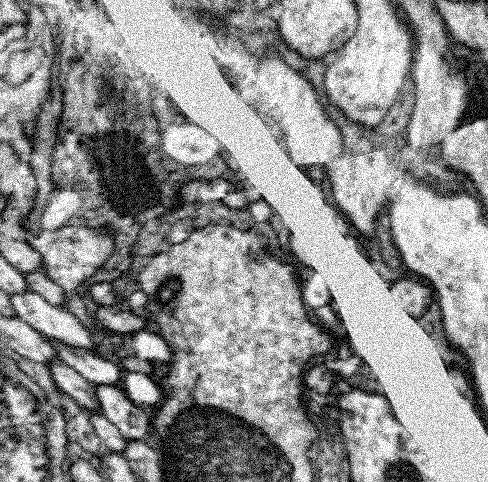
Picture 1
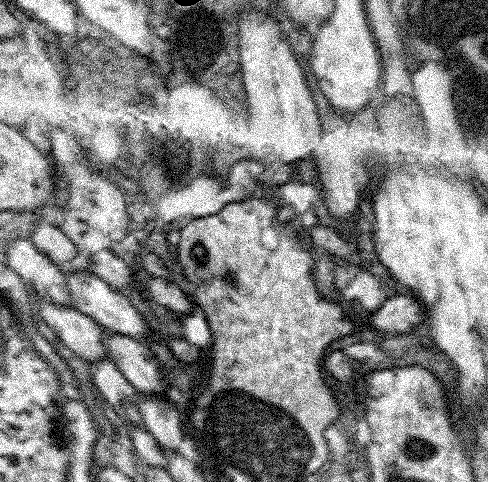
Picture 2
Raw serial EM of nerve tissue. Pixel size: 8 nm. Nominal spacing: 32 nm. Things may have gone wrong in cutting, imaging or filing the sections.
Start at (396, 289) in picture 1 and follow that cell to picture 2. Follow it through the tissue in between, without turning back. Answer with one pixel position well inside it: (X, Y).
(400, 314)

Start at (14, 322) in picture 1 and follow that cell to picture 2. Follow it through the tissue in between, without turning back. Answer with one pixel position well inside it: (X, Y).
(80, 334)

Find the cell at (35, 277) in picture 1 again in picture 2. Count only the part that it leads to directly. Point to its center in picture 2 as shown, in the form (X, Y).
(107, 265)

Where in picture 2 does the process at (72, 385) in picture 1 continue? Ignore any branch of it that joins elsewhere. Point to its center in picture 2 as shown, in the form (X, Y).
(127, 401)

